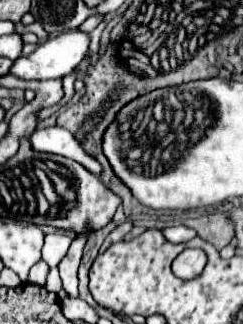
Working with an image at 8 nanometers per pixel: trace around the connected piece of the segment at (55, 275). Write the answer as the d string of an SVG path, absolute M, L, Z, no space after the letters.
M49 268L49 274L47 274L47 284L45 288L49 292L55 292L59 298L69 298L67 292L63 292L63 286L61 286L61 278L59 278L59 272L57 268Z

